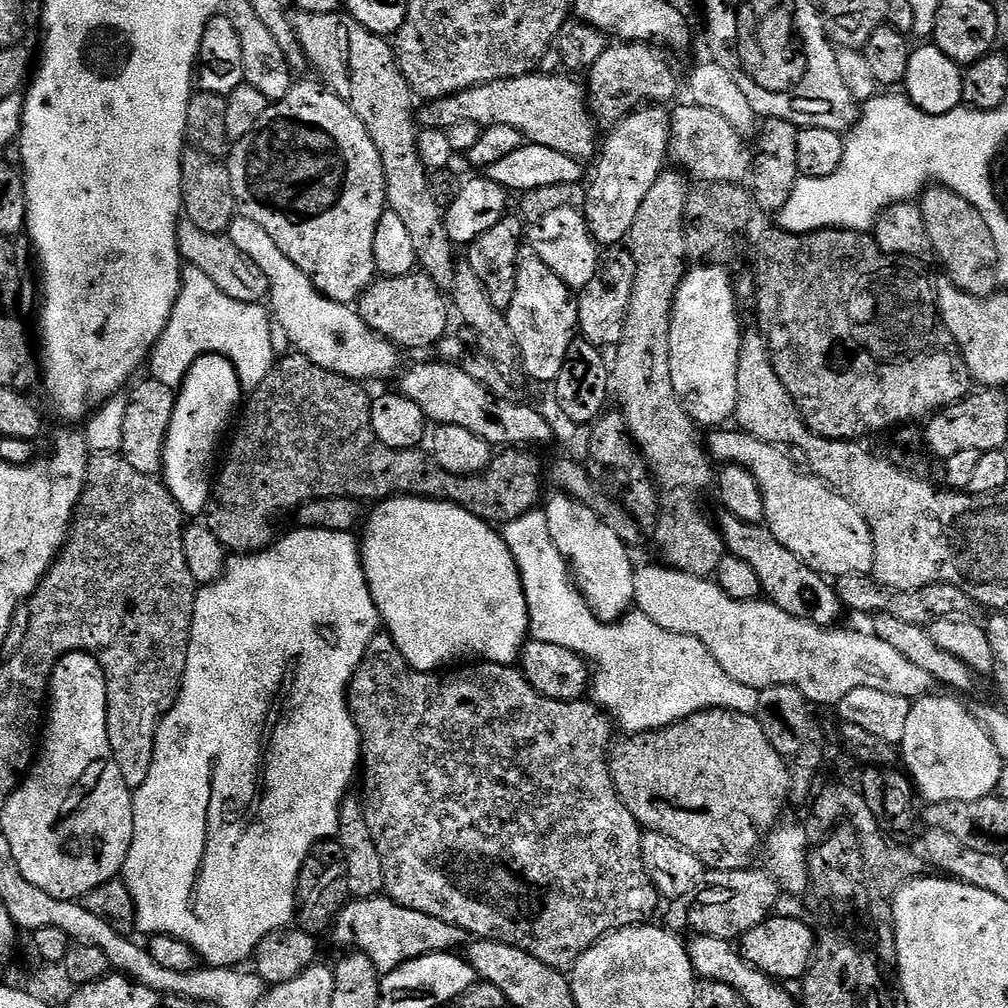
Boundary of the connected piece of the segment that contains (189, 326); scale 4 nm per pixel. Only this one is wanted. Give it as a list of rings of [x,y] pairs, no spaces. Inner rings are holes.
[[[192,265],[181,269],[180,290],[175,310],[163,331],[163,338],[153,348],[148,370],[151,377],[174,390],[184,383],[185,376],[194,362],[204,356],[222,356],[231,361],[239,374],[243,391],[253,392],[266,380],[278,359],[274,338],[268,328],[261,328],[263,305],[242,303],[223,294],[202,270]],[[246,330],[252,332],[246,340]]]

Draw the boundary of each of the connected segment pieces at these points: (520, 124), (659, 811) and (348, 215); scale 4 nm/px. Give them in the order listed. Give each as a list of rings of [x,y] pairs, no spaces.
[[[529,74],[509,80],[486,82],[461,92],[453,92],[452,95],[443,96],[440,100],[425,103],[424,109],[419,109],[418,112],[419,123],[425,129],[443,130],[458,126],[458,122],[474,122],[480,125],[481,129],[493,128],[494,126],[514,126],[514,130],[518,130],[518,134],[522,134],[529,144],[558,150],[558,154],[566,154],[581,162],[588,162],[588,159],[591,161],[598,152],[598,136],[596,140],[597,125],[594,123],[594,117],[588,107],[585,85],[579,79],[567,74],[540,75]]]
[[[707,708],[704,712],[682,718],[656,732],[637,732],[624,739],[628,740],[622,741],[621,744],[619,741],[611,749],[608,769],[612,775],[616,792],[620,796],[620,801],[628,807],[630,814],[634,814],[634,818],[641,826],[649,832],[657,832],[666,838],[674,838],[674,842],[678,842],[686,850],[690,850],[690,854],[697,856],[704,864],[705,869],[717,868],[717,873],[720,874],[737,872],[739,868],[749,867],[753,863],[752,855],[755,854],[756,847],[759,844],[761,847],[762,837],[771,832],[777,821],[781,819],[782,813],[780,811],[783,810],[784,804],[786,808],[792,794],[792,774],[789,761],[780,756],[778,750],[774,750],[774,746],[770,746],[770,741],[766,738],[766,734],[760,723],[756,721],[755,716],[731,712],[725,708]]]
[[[315,79],[312,80],[304,80],[301,84],[300,81],[293,83],[286,98],[269,103],[266,114],[262,114],[262,122],[258,122],[258,126],[254,126],[254,130],[250,130],[246,138],[235,141],[231,145],[226,157],[226,165],[239,215],[250,218],[250,222],[258,222],[258,226],[262,226],[262,230],[266,230],[266,234],[270,234],[273,238],[278,250],[302,270],[307,278],[310,278],[310,282],[322,295],[334,302],[352,306],[359,301],[378,276],[374,262],[374,230],[378,230],[378,218],[382,218],[382,214],[386,211],[382,158],[378,158],[378,149],[375,148],[374,142],[370,142],[370,134],[366,126],[362,126],[362,118],[358,118],[358,114],[354,114],[354,110],[350,110],[350,106],[346,106],[346,102],[342,102],[342,98],[335,96],[327,86]]]

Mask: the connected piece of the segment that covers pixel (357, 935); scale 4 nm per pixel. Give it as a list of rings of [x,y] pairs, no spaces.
[[[387,898],[370,900],[353,899],[344,905],[336,918],[334,933],[344,950],[355,950],[366,954],[374,962],[376,971],[383,974],[393,972],[398,966],[414,958],[429,956],[435,952],[451,952],[463,949],[469,943],[468,933],[450,922],[430,918],[418,910],[403,908]]]

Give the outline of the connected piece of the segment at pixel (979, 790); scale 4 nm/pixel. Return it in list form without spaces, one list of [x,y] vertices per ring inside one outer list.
[[[929,694],[921,696],[919,700],[913,703],[912,709],[910,710],[910,718],[906,718],[906,734],[898,745],[898,752],[902,757],[902,764],[904,760],[905,766],[908,767],[908,769],[906,769],[907,775],[912,781],[915,791],[919,793],[919,795],[921,792],[921,794],[925,796],[925,801],[927,801],[928,804],[941,804],[942,802],[970,802],[971,800],[986,798],[987,796],[993,795],[1000,786],[1000,770],[1002,767],[1002,761],[998,754],[998,750],[994,746],[994,742],[988,737],[988,732],[983,726],[977,722],[975,715],[973,715],[969,709],[968,712],[964,709],[964,704],[960,701],[963,699],[957,698],[952,694],[944,694],[948,696],[936,695],[937,694]]]

